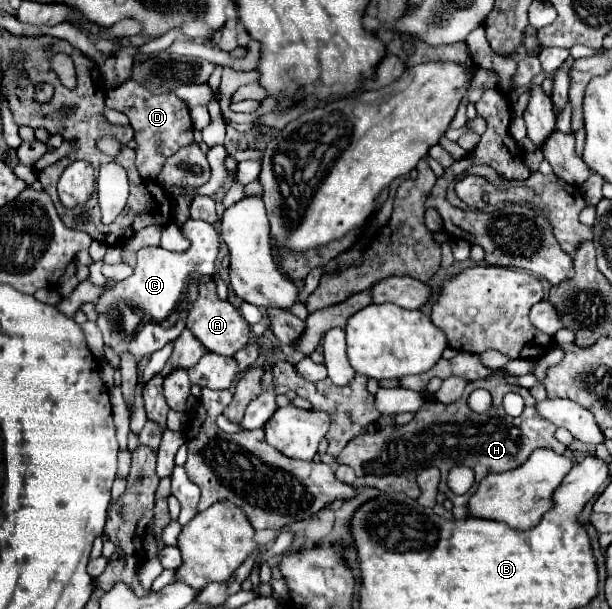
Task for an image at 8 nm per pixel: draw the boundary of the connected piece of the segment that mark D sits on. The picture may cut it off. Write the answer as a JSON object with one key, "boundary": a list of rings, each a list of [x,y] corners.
{"boundary":[[[131,80],[107,92],[106,107],[122,111],[134,129],[136,149],[136,167],[144,179],[156,179],[164,161],[174,155],[180,147],[186,147],[194,141],[194,127],[188,113],[188,105],[176,95],[152,95],[140,84]]]}

